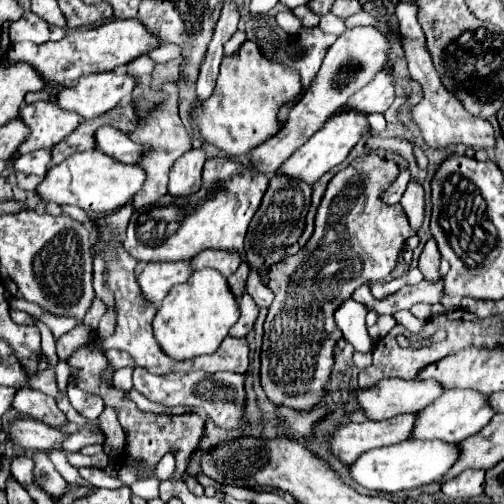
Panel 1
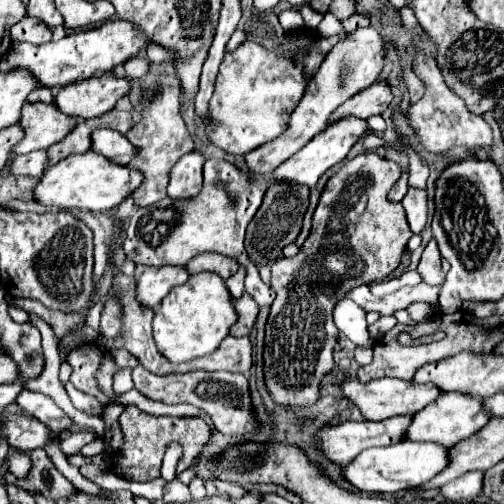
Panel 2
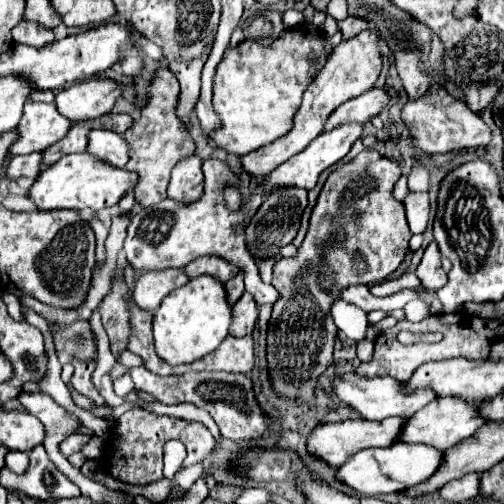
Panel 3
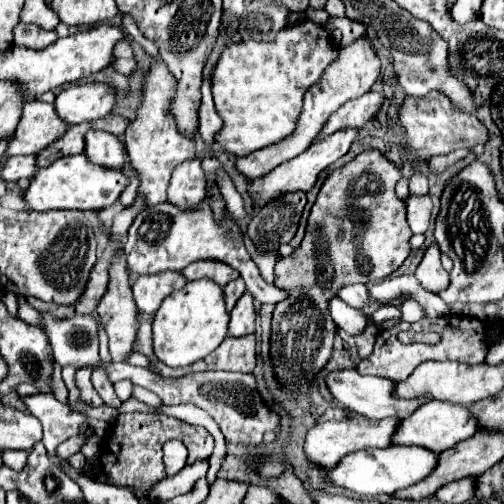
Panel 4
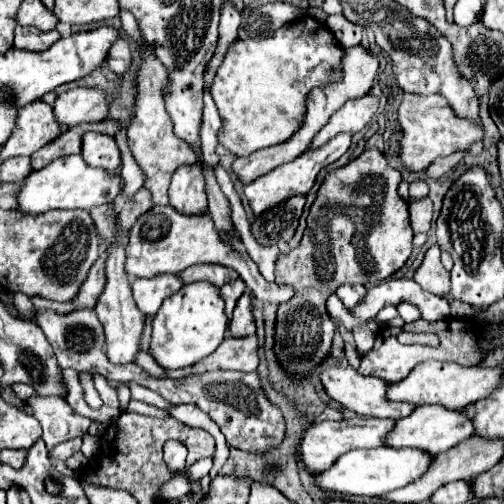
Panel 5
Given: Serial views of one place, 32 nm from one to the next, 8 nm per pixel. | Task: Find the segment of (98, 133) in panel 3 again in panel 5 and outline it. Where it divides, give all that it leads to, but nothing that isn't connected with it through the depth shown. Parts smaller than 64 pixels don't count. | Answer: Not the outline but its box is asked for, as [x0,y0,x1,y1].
[82,132,122,170]

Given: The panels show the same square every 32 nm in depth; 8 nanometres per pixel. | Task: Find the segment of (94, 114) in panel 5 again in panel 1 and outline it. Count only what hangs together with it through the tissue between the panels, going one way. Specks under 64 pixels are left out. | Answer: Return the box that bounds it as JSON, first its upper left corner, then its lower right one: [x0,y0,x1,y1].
[56,72,136,118]

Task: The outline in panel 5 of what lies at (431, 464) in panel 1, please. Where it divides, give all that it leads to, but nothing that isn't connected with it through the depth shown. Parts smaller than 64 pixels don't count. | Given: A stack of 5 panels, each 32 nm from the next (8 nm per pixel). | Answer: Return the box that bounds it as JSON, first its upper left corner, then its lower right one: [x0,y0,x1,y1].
[318,448,432,496]

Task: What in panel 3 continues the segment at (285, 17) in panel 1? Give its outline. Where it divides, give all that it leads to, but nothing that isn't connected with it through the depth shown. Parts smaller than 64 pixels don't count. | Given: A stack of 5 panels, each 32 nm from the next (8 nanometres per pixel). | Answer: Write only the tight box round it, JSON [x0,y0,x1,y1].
[284,10,304,28]

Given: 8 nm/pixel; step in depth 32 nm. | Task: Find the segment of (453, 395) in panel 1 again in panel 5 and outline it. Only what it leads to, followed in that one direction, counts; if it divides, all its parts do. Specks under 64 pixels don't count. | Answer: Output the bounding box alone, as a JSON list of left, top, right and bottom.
[386,404,472,454]

